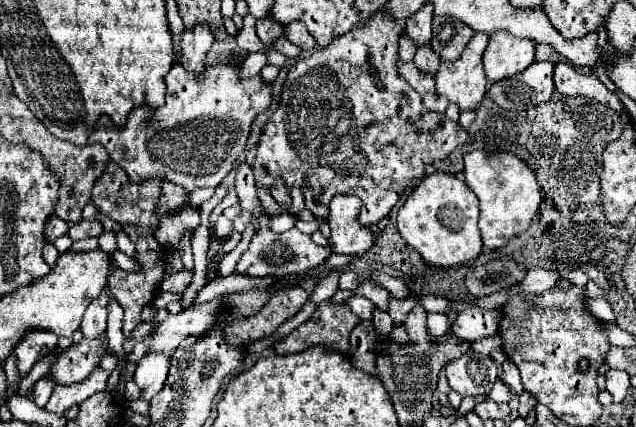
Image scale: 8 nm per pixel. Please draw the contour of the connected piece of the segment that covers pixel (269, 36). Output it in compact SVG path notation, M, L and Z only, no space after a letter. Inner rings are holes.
M264 17L264 19L258 19L256 33L258 33L260 41L264 43L264 47L274 47L274 41L284 37L284 27L276 25L276 23L268 21L268 17Z

